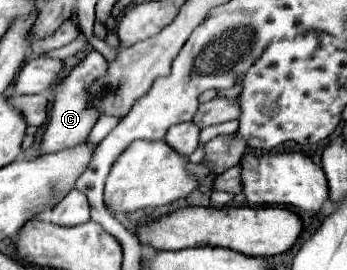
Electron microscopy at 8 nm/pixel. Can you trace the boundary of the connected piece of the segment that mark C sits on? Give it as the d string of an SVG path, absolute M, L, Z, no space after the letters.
M96 50L88 52L86 58L54 88L54 104L50 108L48 114L48 124L42 136L42 144L40 144L40 154L44 152L56 152L60 148L70 148L80 144L82 140L86 140L86 136L90 134L92 126L98 120L98 112L96 108L90 106L88 102L88 88L100 80L104 74L108 72L108 62L104 60L102 54L98 54Z

